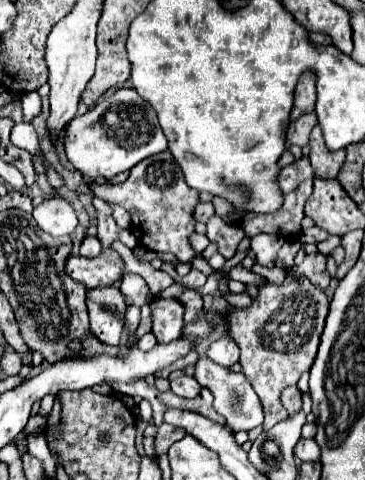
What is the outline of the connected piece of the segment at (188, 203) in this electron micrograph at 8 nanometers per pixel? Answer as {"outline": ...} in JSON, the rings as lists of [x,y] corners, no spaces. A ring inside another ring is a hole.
{"outline":[[[167,154],[165,156],[151,156],[151,158],[145,158],[141,160],[137,166],[131,168],[131,174],[125,182],[121,184],[97,184],[97,182],[89,182],[89,188],[93,190],[93,194],[97,198],[107,198],[111,204],[121,204],[129,214],[131,214],[131,232],[135,234],[137,242],[147,248],[147,250],[153,250],[153,252],[171,252],[177,262],[183,262],[183,264],[189,264],[197,254],[195,250],[191,248],[189,244],[189,234],[193,232],[193,226],[195,226],[195,220],[193,220],[193,208],[199,204],[199,192],[189,188],[185,184],[185,178],[183,178],[183,172],[181,172],[181,166],[173,160],[173,156]]]}

